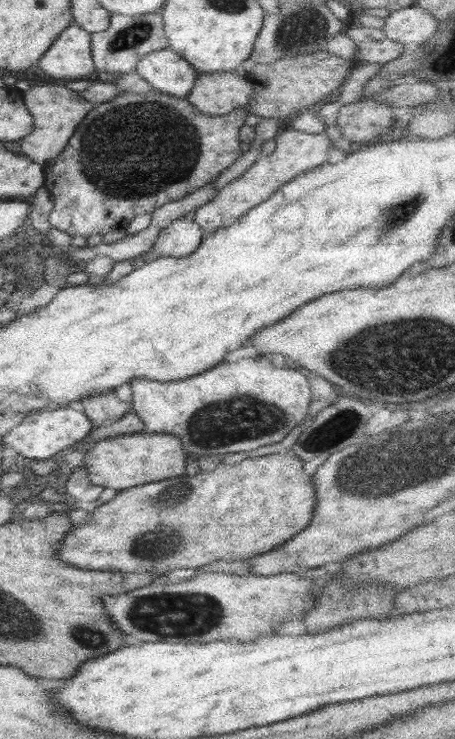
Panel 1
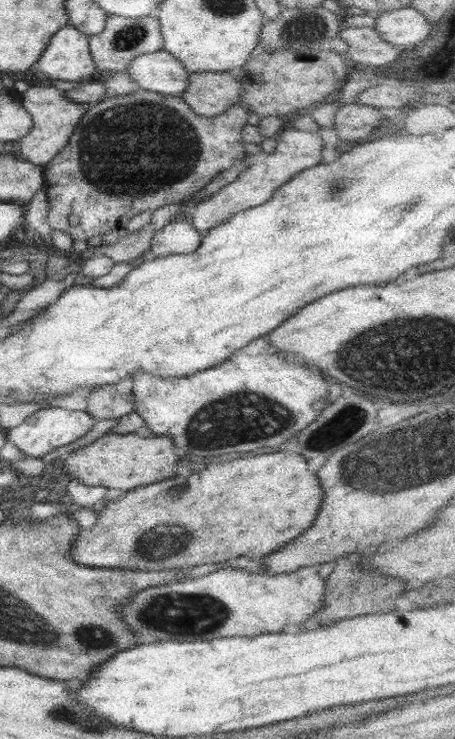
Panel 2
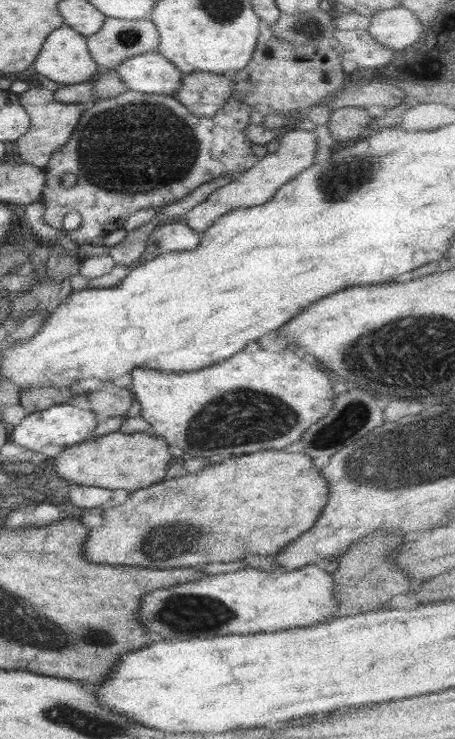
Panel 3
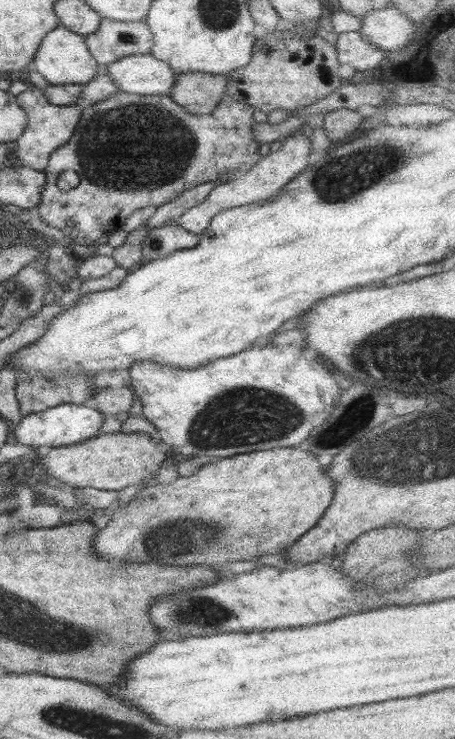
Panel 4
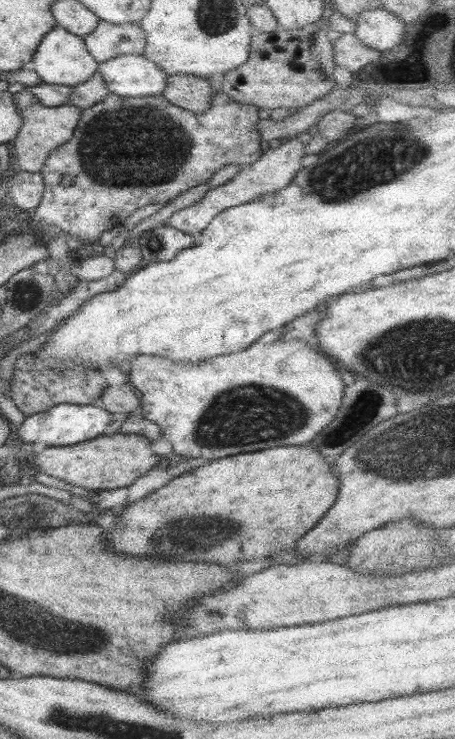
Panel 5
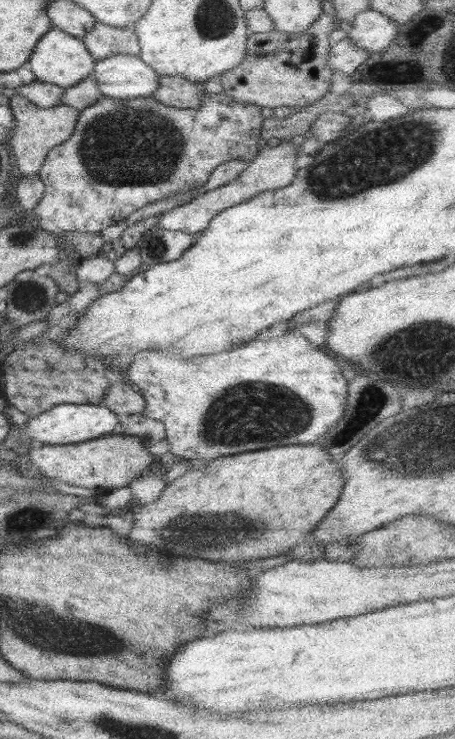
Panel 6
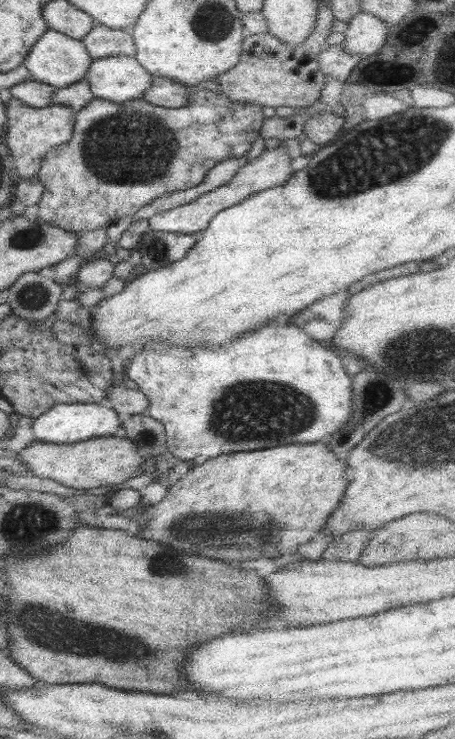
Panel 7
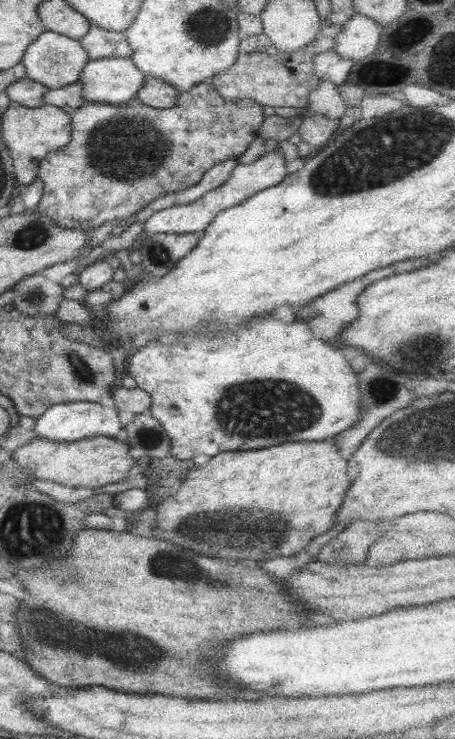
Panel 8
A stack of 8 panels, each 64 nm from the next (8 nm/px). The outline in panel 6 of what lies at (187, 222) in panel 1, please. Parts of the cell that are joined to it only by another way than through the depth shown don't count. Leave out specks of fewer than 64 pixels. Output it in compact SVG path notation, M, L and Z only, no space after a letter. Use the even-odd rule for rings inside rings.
M152 227L140 235L140 240L137 242L141 261L151 267L178 260L182 253L196 242L196 237L197 235L179 230Z

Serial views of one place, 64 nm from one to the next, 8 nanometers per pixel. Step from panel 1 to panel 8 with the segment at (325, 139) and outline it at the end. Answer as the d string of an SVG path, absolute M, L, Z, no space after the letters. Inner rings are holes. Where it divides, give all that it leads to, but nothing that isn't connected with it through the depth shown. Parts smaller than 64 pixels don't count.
M276 148L268 149L267 152L253 164L239 163L238 166L234 168L234 171L232 171L230 179L222 184L222 186L217 186L214 190L206 192L206 194L203 194L194 202L171 206L170 208L165 208L152 214L152 216L144 222L144 230L140 237L146 239L154 233L186 234L206 230L208 225L213 222L213 218L220 211L244 202L247 198L250 198L250 196L265 188L276 187L277 184L280 184L286 179L288 174L286 172L284 159L283 154Z

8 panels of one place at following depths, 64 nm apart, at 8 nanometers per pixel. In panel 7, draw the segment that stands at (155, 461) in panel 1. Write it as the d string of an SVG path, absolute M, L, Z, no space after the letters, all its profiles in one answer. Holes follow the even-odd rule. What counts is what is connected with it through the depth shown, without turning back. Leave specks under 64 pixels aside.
M114 435L94 437L77 443L54 444L38 441L15 456L24 461L33 475L57 480L60 484L74 489L118 486L137 475L138 468L145 462L137 444L126 436L120 438Z

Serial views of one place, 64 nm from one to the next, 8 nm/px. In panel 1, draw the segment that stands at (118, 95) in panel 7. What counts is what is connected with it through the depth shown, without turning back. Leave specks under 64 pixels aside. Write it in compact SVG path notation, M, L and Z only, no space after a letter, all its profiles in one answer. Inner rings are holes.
M168 48L144 56L136 71L154 90L182 99L190 95L198 75L192 65Z

